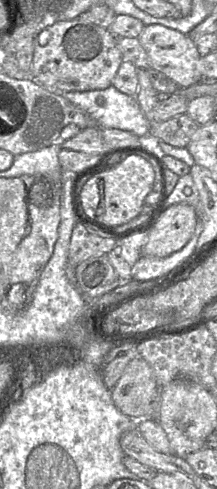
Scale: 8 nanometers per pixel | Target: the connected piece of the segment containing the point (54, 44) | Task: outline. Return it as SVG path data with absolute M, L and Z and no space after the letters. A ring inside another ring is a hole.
M78 18L56 21L34 37L29 77L48 92L62 96L64 92L106 89L123 62L117 40L108 28Z

